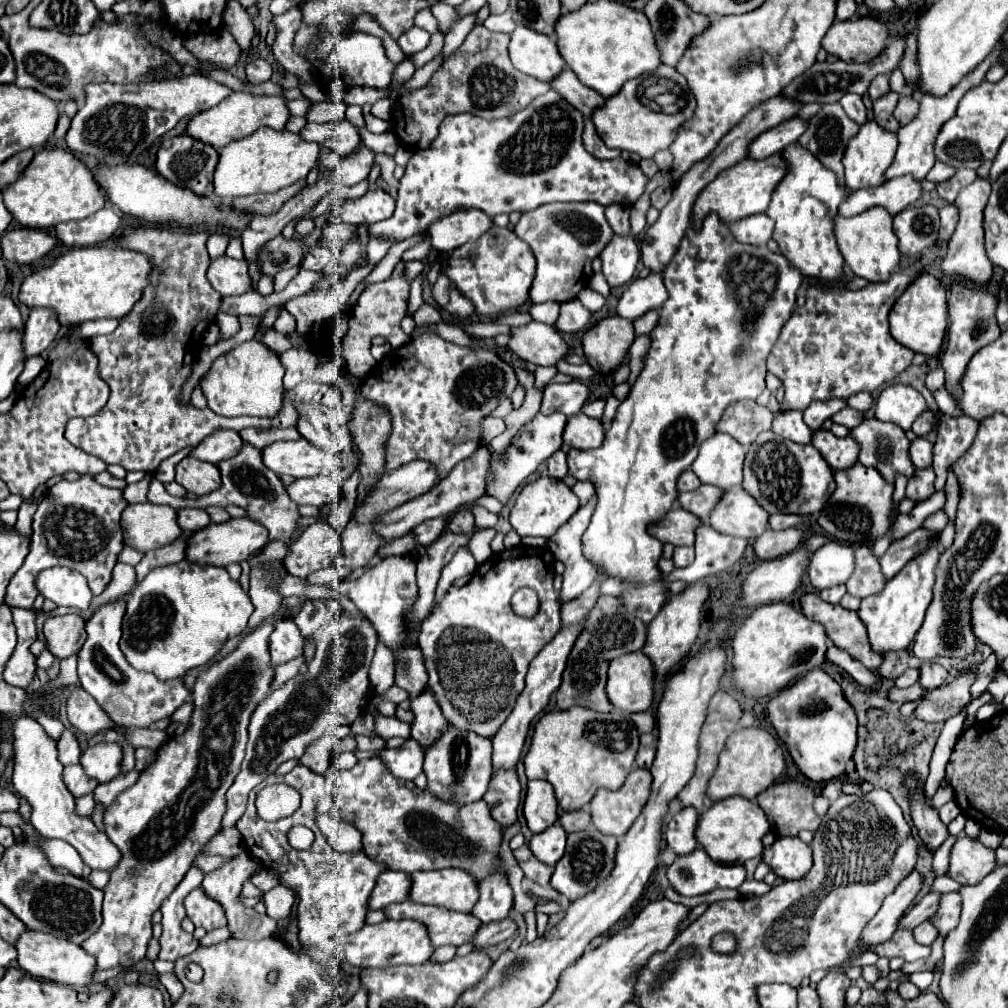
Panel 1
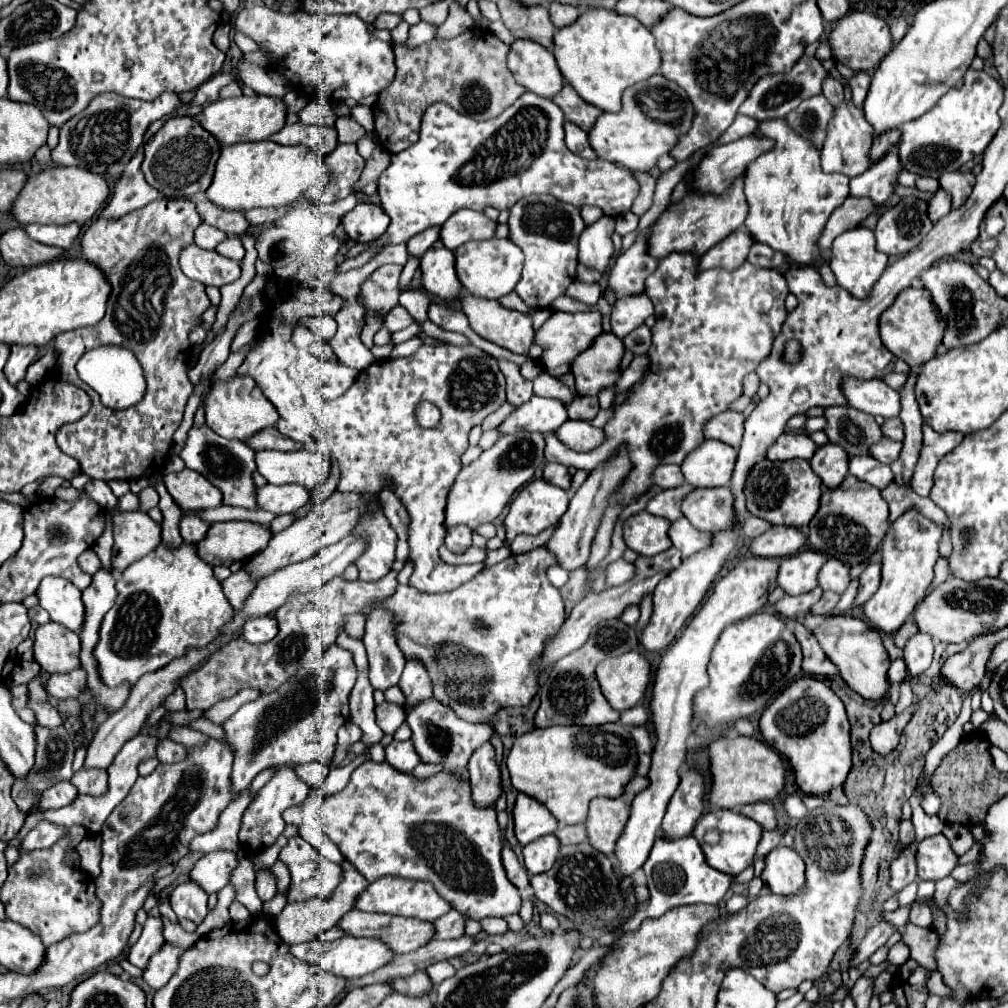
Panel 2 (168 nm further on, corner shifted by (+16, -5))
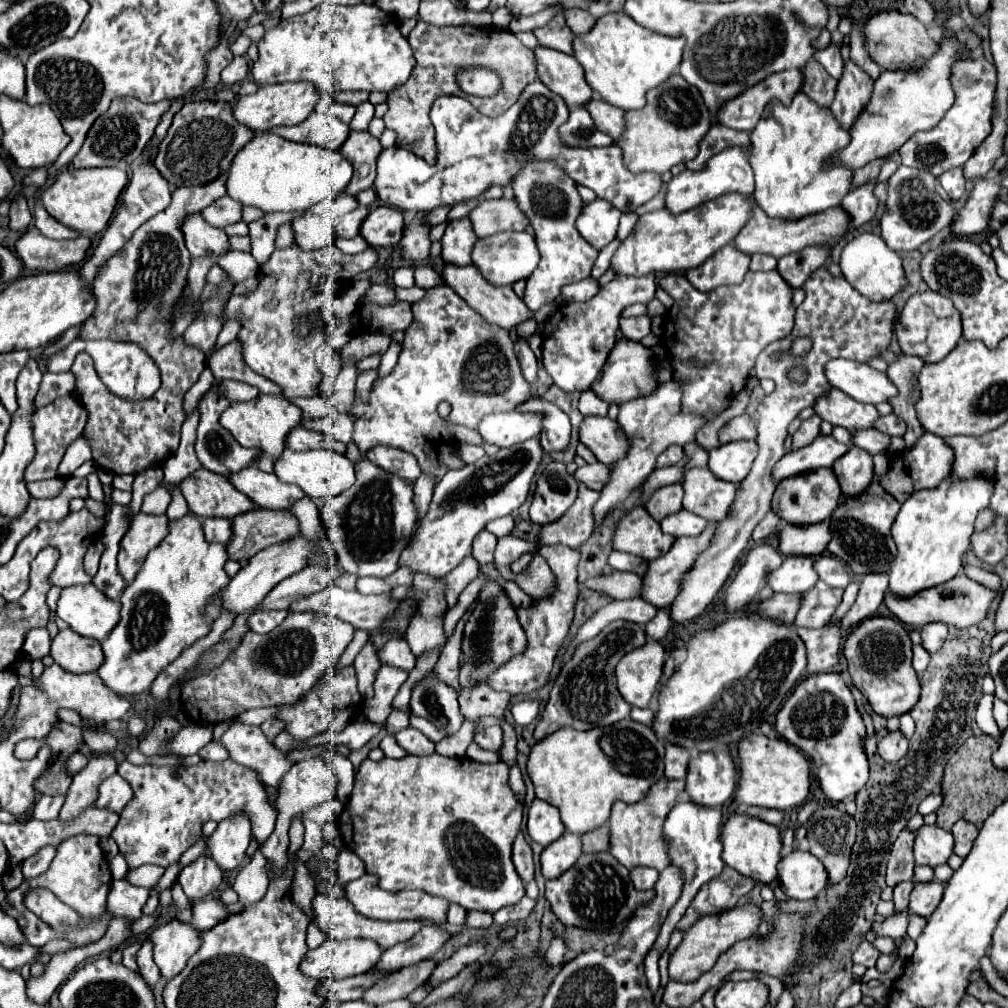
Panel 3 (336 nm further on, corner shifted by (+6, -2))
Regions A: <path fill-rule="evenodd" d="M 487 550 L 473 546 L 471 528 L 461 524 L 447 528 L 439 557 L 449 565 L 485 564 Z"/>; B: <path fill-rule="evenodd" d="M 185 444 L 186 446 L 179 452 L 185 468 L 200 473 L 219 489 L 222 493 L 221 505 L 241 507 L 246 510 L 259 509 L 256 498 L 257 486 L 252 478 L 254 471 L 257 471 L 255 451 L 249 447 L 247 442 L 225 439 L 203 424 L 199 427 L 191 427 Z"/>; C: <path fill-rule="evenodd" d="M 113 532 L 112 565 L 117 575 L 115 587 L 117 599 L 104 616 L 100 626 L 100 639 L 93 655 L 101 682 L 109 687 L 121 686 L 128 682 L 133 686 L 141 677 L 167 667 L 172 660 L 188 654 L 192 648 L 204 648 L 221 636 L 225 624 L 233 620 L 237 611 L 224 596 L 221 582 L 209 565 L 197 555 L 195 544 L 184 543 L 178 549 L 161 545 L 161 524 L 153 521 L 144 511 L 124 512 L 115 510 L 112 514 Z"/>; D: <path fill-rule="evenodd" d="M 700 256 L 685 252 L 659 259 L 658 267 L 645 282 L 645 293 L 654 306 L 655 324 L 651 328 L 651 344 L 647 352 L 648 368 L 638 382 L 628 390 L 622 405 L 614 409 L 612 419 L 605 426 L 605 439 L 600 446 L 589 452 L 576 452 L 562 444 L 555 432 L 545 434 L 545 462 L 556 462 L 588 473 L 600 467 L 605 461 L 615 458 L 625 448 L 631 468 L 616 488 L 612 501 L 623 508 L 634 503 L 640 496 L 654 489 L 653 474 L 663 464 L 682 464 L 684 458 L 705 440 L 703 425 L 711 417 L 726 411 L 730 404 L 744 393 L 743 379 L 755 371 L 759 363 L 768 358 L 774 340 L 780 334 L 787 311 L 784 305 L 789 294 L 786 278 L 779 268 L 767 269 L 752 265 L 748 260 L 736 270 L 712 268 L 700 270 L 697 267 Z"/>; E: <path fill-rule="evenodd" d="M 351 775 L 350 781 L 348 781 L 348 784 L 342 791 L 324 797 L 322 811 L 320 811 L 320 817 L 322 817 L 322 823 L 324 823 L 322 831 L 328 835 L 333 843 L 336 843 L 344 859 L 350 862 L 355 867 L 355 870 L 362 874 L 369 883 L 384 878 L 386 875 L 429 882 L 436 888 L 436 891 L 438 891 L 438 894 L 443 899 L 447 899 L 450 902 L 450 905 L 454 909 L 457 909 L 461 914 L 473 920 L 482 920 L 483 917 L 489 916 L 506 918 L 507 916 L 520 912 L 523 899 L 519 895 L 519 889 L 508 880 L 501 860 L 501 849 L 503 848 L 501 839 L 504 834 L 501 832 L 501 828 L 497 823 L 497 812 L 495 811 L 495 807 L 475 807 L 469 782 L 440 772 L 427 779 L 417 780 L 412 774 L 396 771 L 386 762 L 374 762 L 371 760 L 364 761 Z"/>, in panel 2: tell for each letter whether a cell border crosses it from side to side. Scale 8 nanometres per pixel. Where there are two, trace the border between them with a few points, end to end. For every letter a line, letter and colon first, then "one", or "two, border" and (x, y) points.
A: two, border (443, 545), (455, 552), (462, 552), (468, 546), (472, 546)
B: one
C: two, border (160, 545), (158, 544), (144, 556), (117, 573)
D: one
E: one

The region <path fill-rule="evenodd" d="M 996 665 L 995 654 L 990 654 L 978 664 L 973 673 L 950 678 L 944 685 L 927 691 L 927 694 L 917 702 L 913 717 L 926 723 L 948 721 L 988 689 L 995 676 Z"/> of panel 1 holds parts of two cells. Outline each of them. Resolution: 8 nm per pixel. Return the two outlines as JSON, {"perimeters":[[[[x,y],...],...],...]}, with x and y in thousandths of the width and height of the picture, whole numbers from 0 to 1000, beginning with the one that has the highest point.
{"perimeters":[[[[982,649],[976,653],[966,666],[968,669],[967,678],[964,678],[963,689],[964,694],[968,695],[974,688],[980,684],[983,675],[987,671],[989,654],[987,649]]],[[[967,667],[942,673],[937,680],[920,688],[910,696],[906,711],[919,717],[938,716],[951,708],[964,695],[963,682],[967,678]]]]}

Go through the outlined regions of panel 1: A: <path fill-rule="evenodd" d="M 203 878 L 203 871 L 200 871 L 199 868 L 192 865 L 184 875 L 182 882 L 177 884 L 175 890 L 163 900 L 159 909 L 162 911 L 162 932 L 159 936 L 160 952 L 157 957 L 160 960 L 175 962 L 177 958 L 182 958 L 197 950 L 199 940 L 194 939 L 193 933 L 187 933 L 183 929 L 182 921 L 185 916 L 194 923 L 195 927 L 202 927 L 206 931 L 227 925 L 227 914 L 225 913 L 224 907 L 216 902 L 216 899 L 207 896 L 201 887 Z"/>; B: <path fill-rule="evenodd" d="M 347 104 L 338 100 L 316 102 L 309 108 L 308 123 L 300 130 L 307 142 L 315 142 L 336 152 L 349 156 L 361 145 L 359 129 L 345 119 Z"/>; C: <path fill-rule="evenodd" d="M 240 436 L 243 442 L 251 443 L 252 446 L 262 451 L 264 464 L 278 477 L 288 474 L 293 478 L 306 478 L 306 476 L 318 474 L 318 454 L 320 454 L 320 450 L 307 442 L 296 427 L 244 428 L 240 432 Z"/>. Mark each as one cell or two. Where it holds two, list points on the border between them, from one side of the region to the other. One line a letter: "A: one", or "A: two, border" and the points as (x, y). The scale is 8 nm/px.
A: two, border (200, 887), (194, 887), (183, 898), (182, 904), (186, 915)
B: two, border (344, 119), (325, 121), (323, 123), (308, 121)
C: two, border (302, 437), (293, 440), (278, 440), (261, 450)

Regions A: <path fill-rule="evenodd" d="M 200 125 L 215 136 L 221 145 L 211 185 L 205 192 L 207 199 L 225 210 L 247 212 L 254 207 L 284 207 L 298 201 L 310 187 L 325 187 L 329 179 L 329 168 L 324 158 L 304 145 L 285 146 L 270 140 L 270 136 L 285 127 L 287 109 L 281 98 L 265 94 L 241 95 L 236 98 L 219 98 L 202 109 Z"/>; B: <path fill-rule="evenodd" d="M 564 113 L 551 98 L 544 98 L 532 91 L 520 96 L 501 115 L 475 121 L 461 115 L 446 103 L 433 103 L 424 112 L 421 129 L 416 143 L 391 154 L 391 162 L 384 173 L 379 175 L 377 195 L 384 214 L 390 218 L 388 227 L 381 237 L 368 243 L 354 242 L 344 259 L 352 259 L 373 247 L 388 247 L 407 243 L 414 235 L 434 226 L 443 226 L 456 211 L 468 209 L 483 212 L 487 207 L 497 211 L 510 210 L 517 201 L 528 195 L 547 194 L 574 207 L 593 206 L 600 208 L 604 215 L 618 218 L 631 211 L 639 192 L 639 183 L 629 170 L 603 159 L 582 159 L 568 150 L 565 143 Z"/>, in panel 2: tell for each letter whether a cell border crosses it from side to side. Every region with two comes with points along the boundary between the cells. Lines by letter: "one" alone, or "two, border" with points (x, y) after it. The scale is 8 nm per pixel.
A: two, border (269, 140), (245, 141), (221, 146)
B: one

